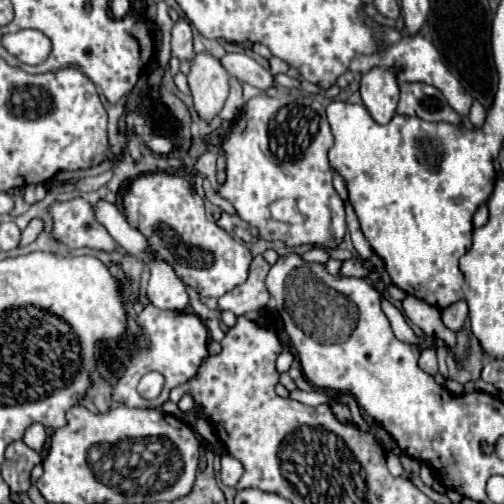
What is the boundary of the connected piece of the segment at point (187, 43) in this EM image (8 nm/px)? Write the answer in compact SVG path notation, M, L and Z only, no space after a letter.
M178 20L172 28L172 54L180 60L192 60L192 26L188 20Z

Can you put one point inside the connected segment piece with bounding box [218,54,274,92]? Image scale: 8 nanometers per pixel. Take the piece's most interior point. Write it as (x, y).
(245, 68)

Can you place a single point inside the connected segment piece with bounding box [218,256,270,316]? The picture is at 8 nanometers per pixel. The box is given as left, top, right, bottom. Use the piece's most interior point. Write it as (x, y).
(251, 296)

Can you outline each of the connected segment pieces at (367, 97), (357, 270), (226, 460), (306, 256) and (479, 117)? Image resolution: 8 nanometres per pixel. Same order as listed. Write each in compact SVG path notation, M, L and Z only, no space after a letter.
M378 66L362 74L360 96L370 116L378 124L388 124L396 116L396 102L400 98L396 70Z
M350 258L350 260L344 260L344 262L342 262L340 274L342 274L342 276L362 278L362 276L368 276L368 266L362 264L358 258Z
M224 454L224 456L222 456L220 480L222 480L226 486L236 486L242 474L244 474L244 468L242 468L242 464L240 464L236 458L232 458L230 454Z
M312 248L310 251L304 253L302 258L305 262L325 264L326 260L328 260L328 254L326 254L324 248Z
M474 100L474 104L472 104L470 114L468 114L468 120L470 120L470 124L472 124L474 128L480 128L480 126L484 124L486 112L484 112L484 108L482 108L482 104L480 104L478 100Z

